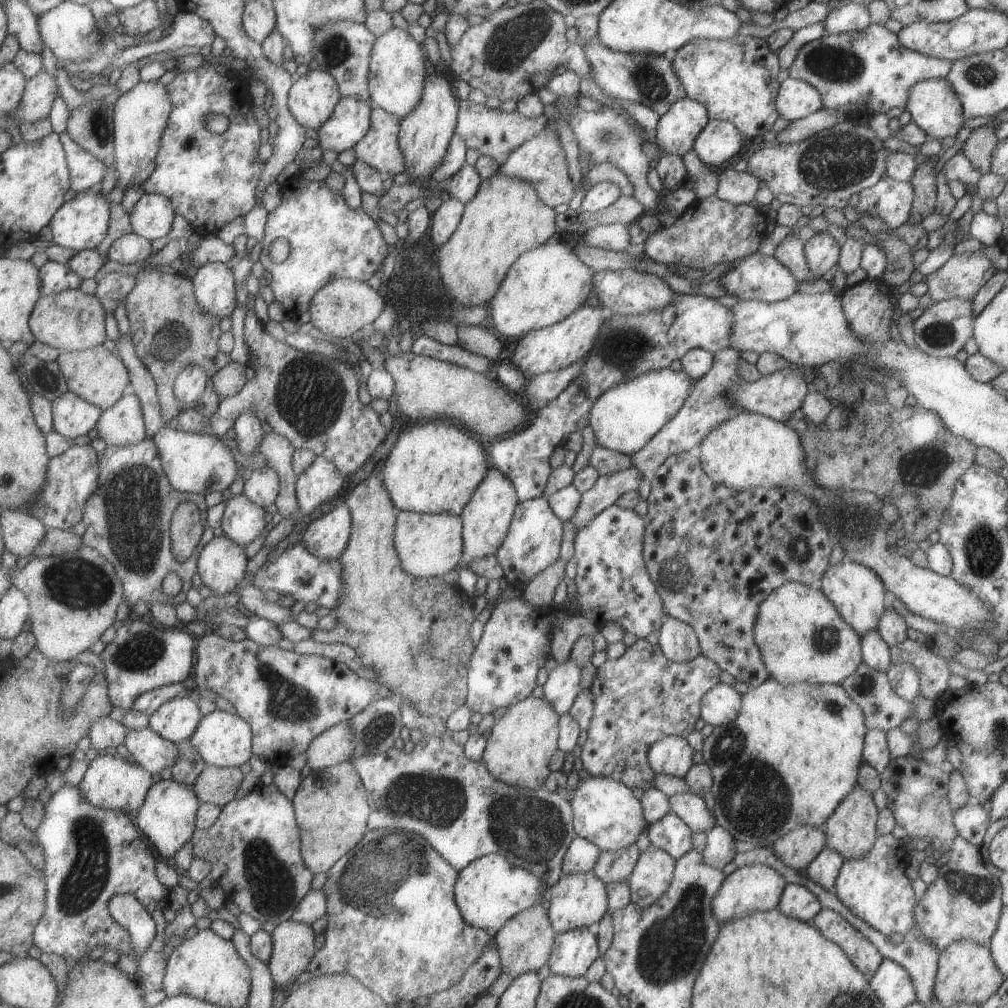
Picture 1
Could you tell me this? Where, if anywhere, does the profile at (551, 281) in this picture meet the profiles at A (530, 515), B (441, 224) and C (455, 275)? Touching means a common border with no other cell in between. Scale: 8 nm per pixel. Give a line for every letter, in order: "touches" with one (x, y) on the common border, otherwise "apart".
A: apart
B: apart
C: touches (508, 269)

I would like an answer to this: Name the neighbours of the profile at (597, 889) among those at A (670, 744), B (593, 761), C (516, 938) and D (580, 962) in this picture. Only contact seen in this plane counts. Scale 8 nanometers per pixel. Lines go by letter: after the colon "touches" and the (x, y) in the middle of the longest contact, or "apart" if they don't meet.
A: apart
B: apart
C: touches (549, 922)
D: touches (572, 929)

